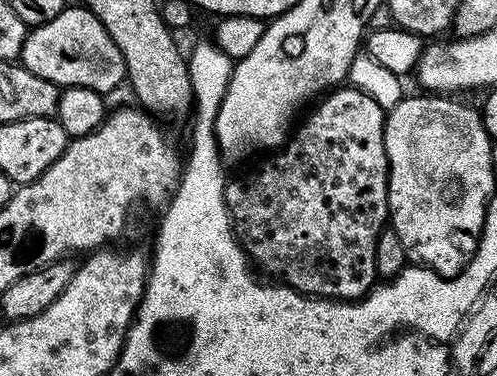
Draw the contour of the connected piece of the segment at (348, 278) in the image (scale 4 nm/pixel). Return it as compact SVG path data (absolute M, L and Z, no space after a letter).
M337 87L326 92L312 106L313 110L300 118L296 126L295 135L286 140L280 151L274 152L269 161L262 169L253 169L246 177L238 181L230 180L225 186L225 205L229 208L231 224L246 252L252 255L254 260L259 259L268 269L274 273L278 282L294 288L298 293L304 293L306 297L320 297L331 301L360 301L370 289L374 288L378 280L377 268L375 267L375 247L379 235L390 220L388 189L389 189L389 163L387 151L384 147L384 127L386 110L381 108L371 95L364 93L356 87Z

